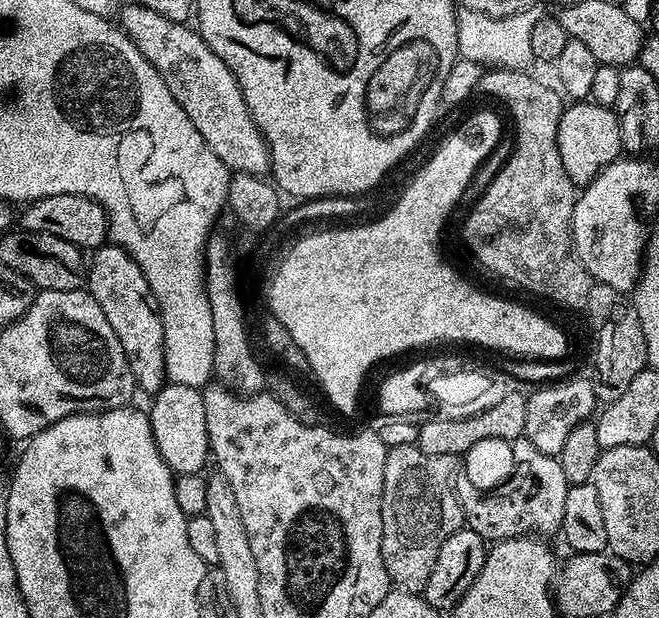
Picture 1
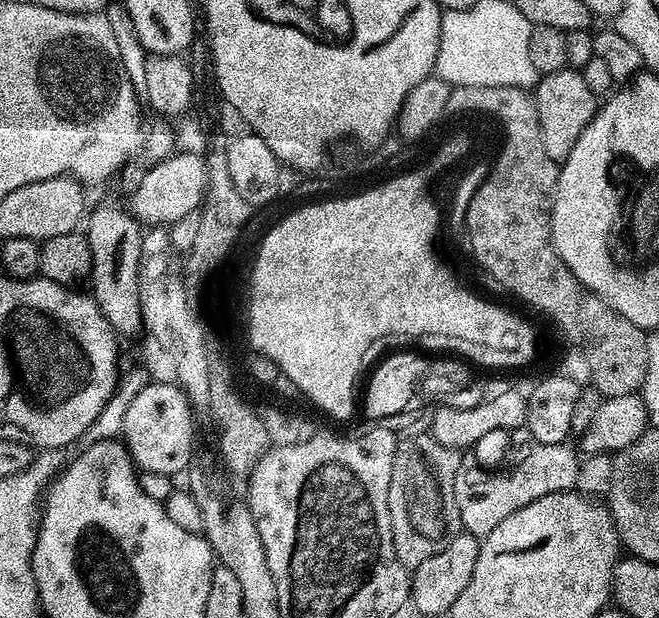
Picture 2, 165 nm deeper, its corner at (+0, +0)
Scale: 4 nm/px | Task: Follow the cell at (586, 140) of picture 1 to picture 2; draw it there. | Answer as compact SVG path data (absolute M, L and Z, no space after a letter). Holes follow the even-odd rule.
M566 67L541 75L534 88L534 99L538 110L542 146L546 146L546 154L550 154L552 160L562 162L568 157L570 150L574 150L574 142L578 142L582 130L586 130L586 126L596 117L598 97L590 90L590 86L586 86L583 71Z

